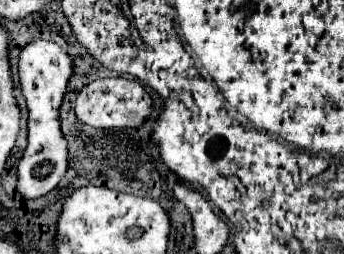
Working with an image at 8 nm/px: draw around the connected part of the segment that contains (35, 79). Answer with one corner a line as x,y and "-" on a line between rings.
34,41
20,53
20,83
28,103
28,147
18,163
18,191
24,199
38,199
50,193
68,169
68,143
60,129
60,105
70,77
74,75
74,61
54,41

